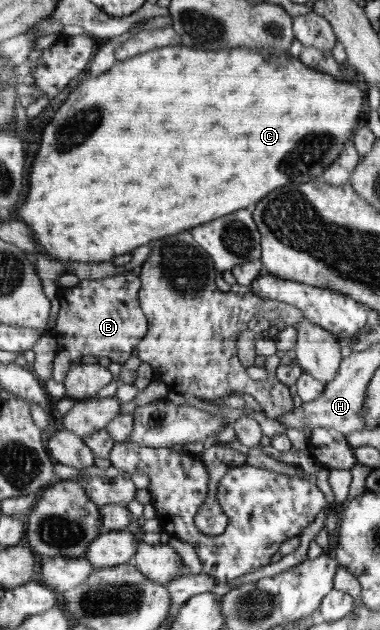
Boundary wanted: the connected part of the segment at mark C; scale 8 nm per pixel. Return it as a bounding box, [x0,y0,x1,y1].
[17,45,361,263]

